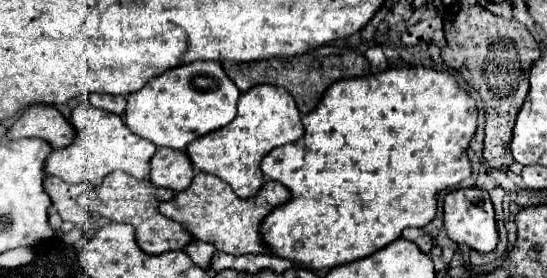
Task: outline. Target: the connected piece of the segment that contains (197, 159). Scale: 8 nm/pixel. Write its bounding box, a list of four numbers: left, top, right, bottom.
[187,84,303,200]

